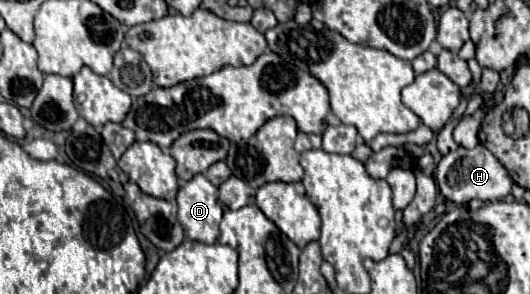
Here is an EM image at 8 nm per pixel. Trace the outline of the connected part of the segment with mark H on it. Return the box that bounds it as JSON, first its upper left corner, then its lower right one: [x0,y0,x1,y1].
[435,143,513,205]

